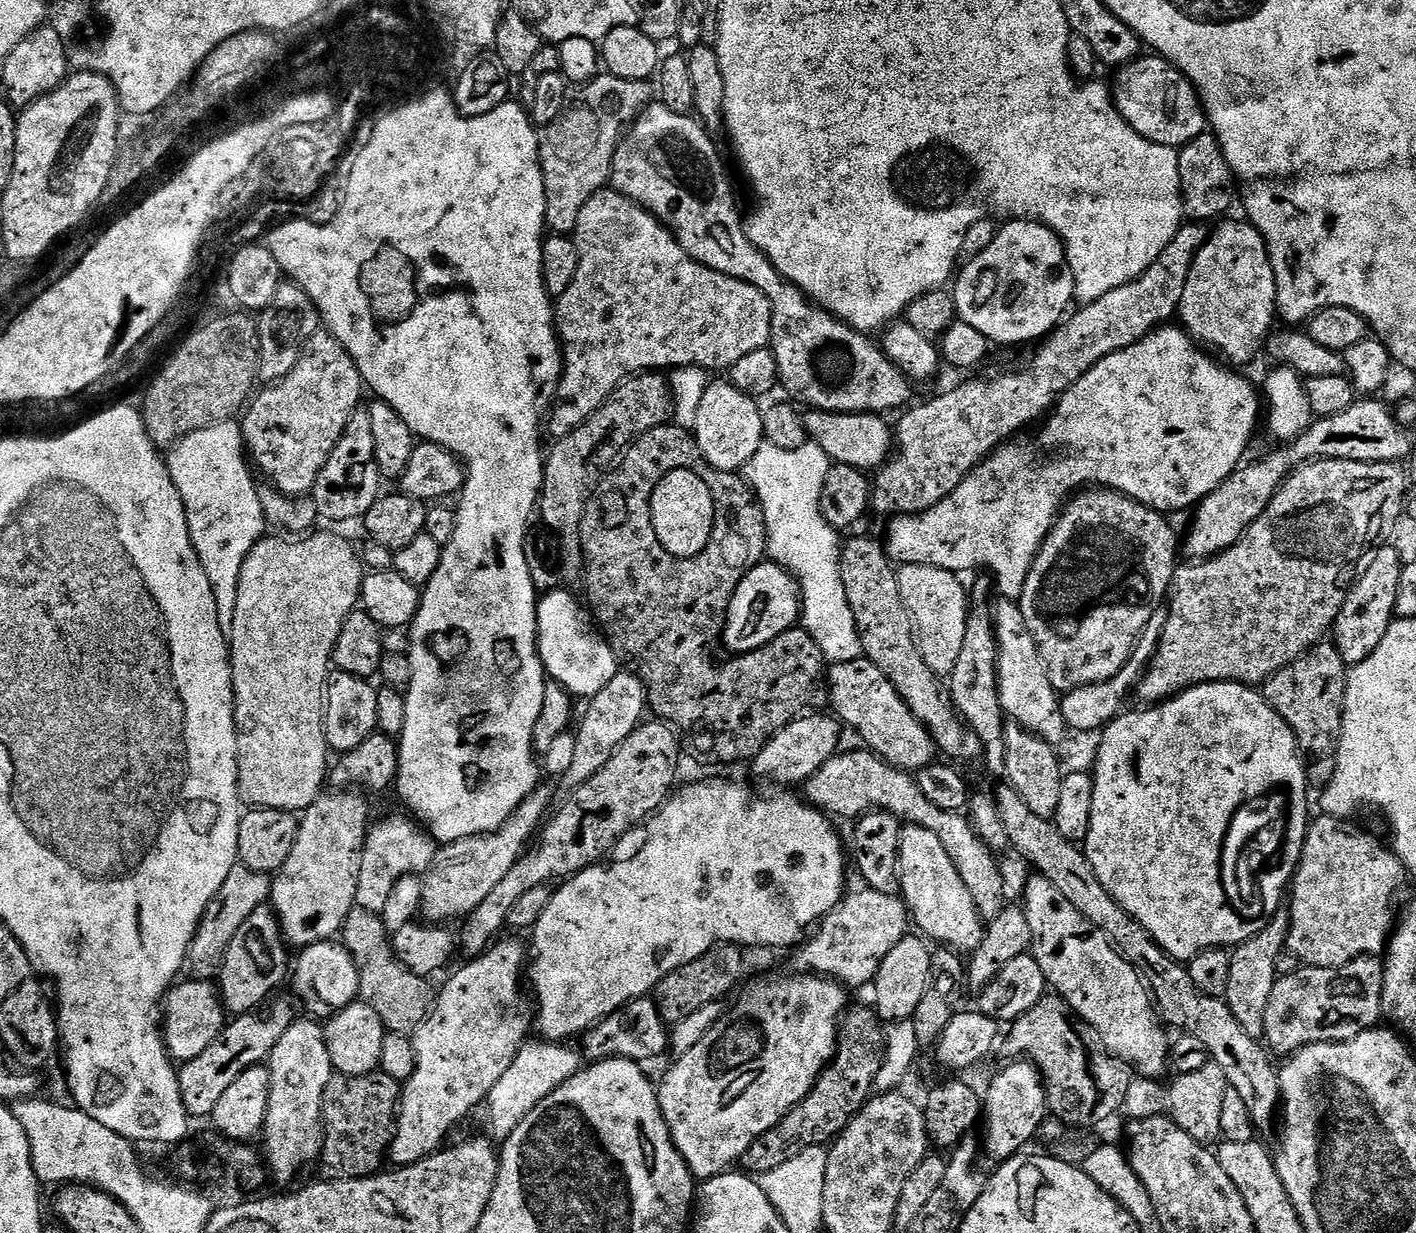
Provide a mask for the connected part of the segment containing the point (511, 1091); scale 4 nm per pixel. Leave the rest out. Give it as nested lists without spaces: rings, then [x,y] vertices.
[[[545,1040],[527,1041],[515,1056],[510,1069],[494,1086],[488,1095],[486,1109],[488,1108],[488,1124],[485,1132],[491,1139],[503,1142],[518,1128],[518,1124],[534,1110],[534,1106],[564,1085],[566,1081],[579,1073],[584,1060],[579,1051],[574,1052],[570,1046]]]

